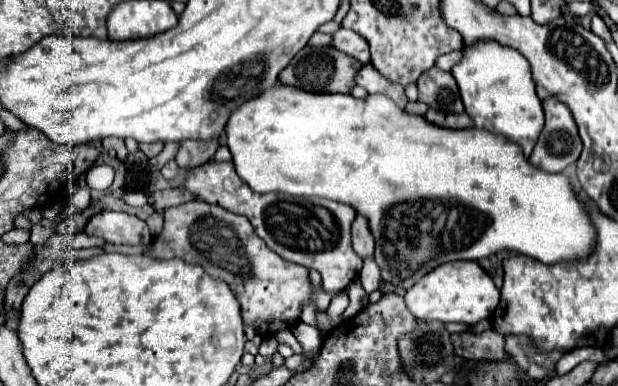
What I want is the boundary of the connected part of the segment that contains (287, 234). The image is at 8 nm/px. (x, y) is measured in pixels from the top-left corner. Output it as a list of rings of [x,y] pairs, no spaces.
[[[209,161],[191,171],[185,189],[195,193],[201,201],[221,205],[237,215],[245,215],[255,233],[273,249],[279,257],[303,265],[307,269],[315,269],[321,273],[323,289],[329,293],[343,291],[353,279],[359,277],[363,261],[351,247],[351,223],[355,221],[355,209],[321,197],[295,197],[287,193],[265,193],[259,195],[239,179],[235,173],[235,165],[231,161],[217,163]]]

